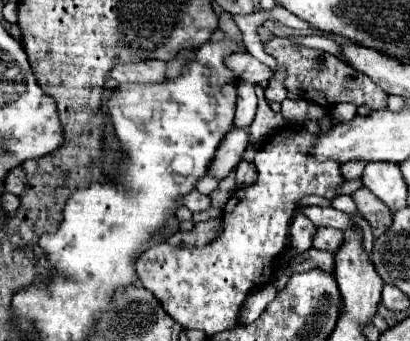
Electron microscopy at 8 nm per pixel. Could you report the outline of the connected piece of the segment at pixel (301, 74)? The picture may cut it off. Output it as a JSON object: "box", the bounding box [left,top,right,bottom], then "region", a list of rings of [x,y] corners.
{"box":[265,38,387,110],"region":[[[271,38],[269,42],[265,42],[265,52],[271,54],[285,70],[283,86],[287,88],[287,92],[293,92],[315,104],[321,104],[323,108],[331,108],[339,102],[353,102],[355,106],[367,104],[373,110],[387,108],[387,94],[369,76],[353,70],[333,54],[303,48],[287,38]]]}

